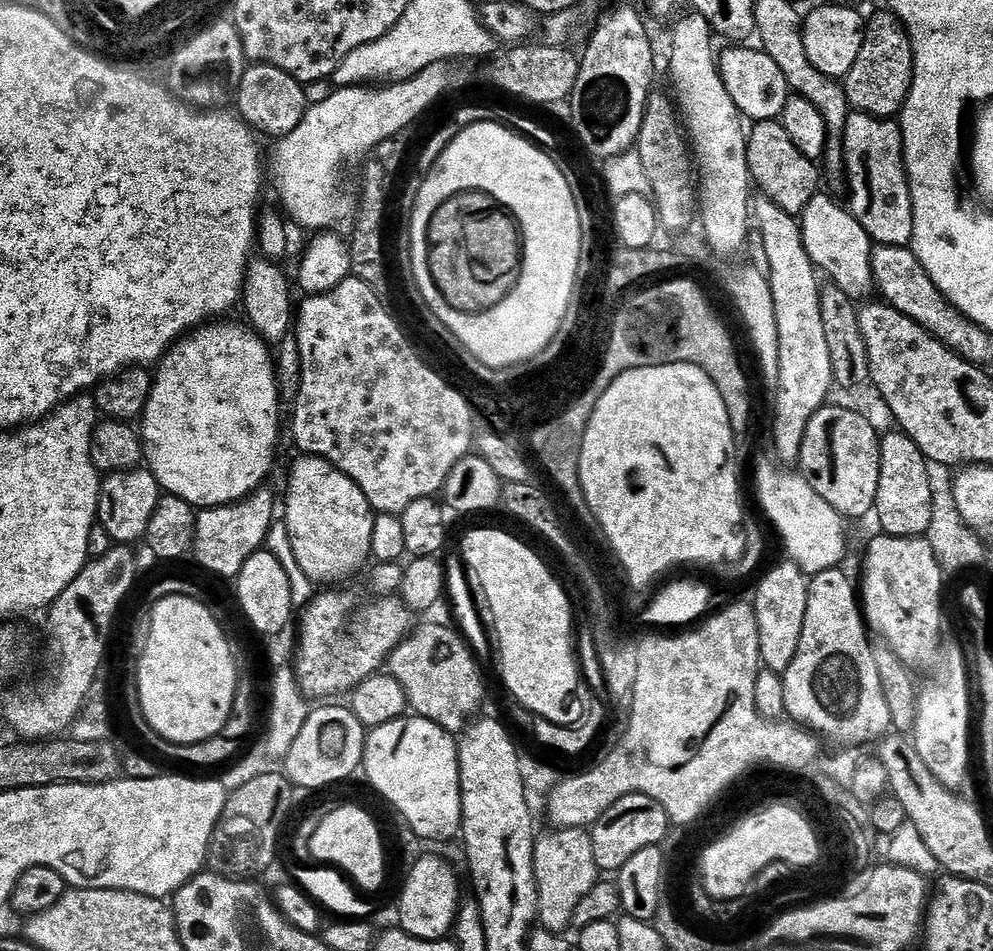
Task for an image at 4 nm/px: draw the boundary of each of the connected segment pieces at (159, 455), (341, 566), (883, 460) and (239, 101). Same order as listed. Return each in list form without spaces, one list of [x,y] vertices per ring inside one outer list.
[[[209,322],[191,332],[186,336],[181,336],[171,348],[165,352],[164,357],[155,365],[154,375],[152,378],[152,389],[150,390],[150,396],[146,402],[146,410],[144,411],[142,419],[138,424],[138,431],[140,434],[141,441],[144,446],[144,458],[143,463],[146,465],[149,472],[154,474],[154,478],[158,483],[160,483],[161,489],[169,496],[177,496],[182,498],[187,504],[191,504],[193,508],[197,510],[203,510],[208,508],[222,507],[224,505],[231,505],[236,503],[236,501],[243,500],[245,496],[249,496],[256,492],[257,489],[261,487],[265,482],[264,479],[272,472],[272,463],[276,460],[276,443],[280,440],[280,392],[276,389],[276,372],[272,369],[272,360],[268,357],[269,347],[265,344],[263,340],[252,330],[252,328],[245,326],[243,323],[240,324],[220,324],[224,322]]]
[[[307,454],[298,458],[288,474],[282,521],[299,569],[313,584],[330,586],[350,579],[371,559],[376,513],[361,487],[328,460]]]
[[[891,430],[880,436],[880,473],[878,474],[878,494],[876,495],[876,506],[874,516],[880,519],[879,531],[885,536],[919,536],[923,537],[931,524],[931,492],[929,475],[927,473],[928,457],[922,454],[922,450],[904,432]]]
[[[252,64],[245,67],[234,92],[235,111],[240,119],[257,133],[265,132],[268,136],[274,136],[273,138],[286,136],[298,126],[306,109],[304,89],[297,84],[298,81],[290,74],[269,64]]]

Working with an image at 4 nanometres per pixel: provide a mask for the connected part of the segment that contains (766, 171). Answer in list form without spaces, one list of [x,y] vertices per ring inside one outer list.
[[[779,119],[762,120],[751,125],[747,133],[748,174],[753,185],[760,187],[763,199],[778,205],[786,212],[799,214],[817,195],[817,165],[804,157],[790,142],[790,134],[781,126]]]

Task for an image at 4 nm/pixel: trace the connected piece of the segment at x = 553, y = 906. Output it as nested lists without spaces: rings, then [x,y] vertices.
[[[552,828],[541,831],[534,846],[534,878],[538,890],[538,924],[545,932],[564,934],[572,928],[578,902],[594,890],[598,869],[594,862],[592,838],[586,828]]]

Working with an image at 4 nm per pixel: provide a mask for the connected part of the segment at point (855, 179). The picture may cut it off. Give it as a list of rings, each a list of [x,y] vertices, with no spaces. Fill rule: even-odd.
[[[853,111],[844,127],[844,172],[848,176],[846,207],[873,245],[911,245],[914,234],[912,192],[908,189],[908,173],[904,170],[904,135],[892,118],[867,116]]]

